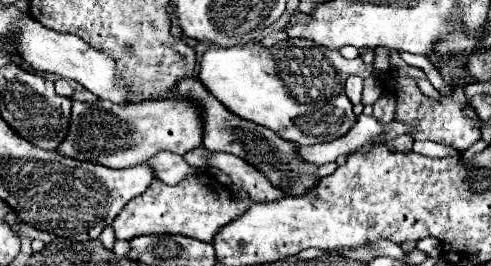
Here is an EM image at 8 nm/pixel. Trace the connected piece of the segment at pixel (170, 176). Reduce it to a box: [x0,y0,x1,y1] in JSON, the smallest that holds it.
[146,152,204,184]

